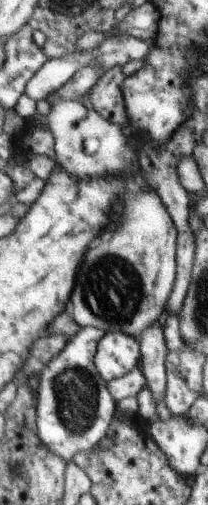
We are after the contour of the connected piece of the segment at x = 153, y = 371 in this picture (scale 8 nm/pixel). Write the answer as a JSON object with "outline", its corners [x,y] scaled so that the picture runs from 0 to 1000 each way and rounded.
{"outline":[[[760,638],[740,648],[702,651],[678,683],[683,719],[673,725],[692,731],[692,743],[712,747],[716,770],[736,776],[750,798],[803,798],[808,731],[798,731],[798,715],[808,715],[817,691],[798,679],[788,648]]]}

